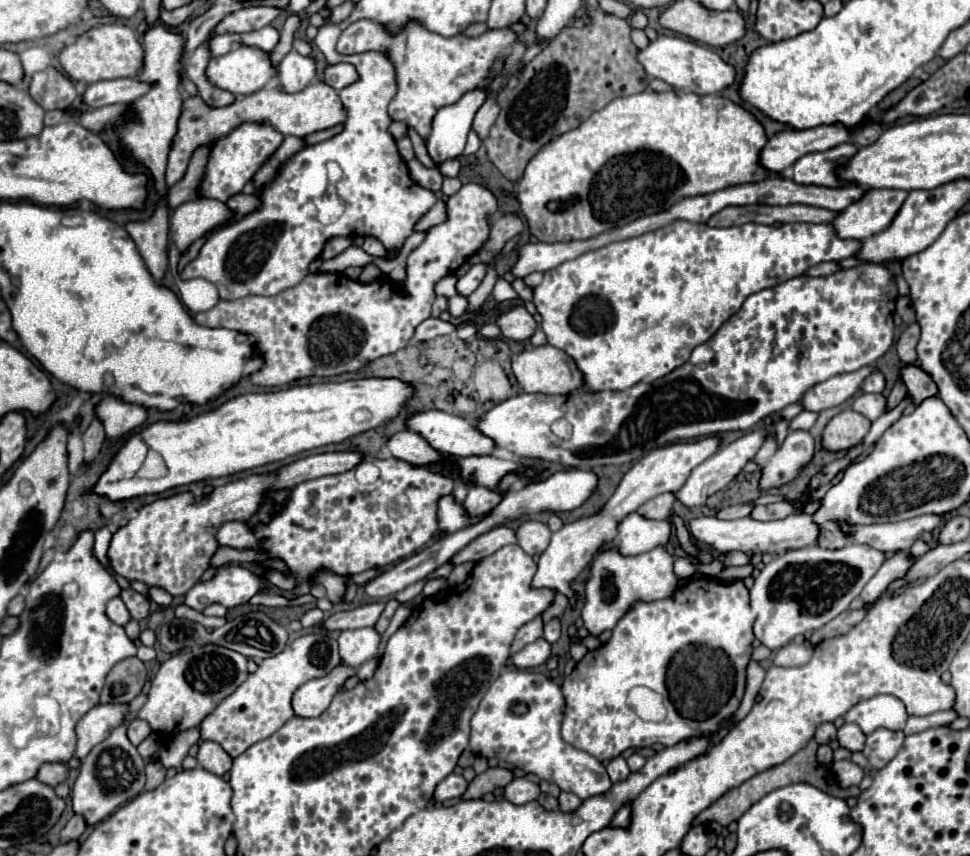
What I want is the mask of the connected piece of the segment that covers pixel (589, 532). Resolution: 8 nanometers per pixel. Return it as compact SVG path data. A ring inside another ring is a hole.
M706 437L700 441L692 441L692 443L672 443L666 447L658 447L650 451L644 459L636 461L632 469L622 477L614 495L606 501L606 505L598 513L590 517L582 517L574 523L568 523L552 535L548 549L538 559L538 571L534 575L532 585L538 589L550 587L570 597L572 595L570 583L594 559L594 555L602 549L602 545L614 541L614 537L618 535L618 523L622 523L626 515L634 513L642 503L650 501L652 497L662 495L666 491L678 491L684 485L686 477L692 473L692 469L698 467L702 461L706 461L716 451L718 451L718 439Z

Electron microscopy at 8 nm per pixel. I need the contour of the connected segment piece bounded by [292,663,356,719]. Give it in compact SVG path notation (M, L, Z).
M342 663L340 667L330 671L330 675L324 675L322 679L312 679L312 681L304 683L302 687L298 687L298 691L292 697L294 715L304 717L304 719L318 717L322 711L328 709L336 691L352 675L356 675L356 669Z

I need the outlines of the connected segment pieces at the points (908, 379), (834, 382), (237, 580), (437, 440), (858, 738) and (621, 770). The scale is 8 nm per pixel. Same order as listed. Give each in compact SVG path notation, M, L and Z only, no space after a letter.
M906 365L900 371L900 379L906 383L908 387L908 395L914 399L914 403L918 405L920 401L924 401L926 397L936 395L936 383L930 379L928 373L924 373L920 367L916 365Z
M870 365L852 371L852 373L842 373L842 375L834 375L818 385L814 385L812 389L806 391L802 405L808 411L822 411L828 407L836 407L842 405L844 401L848 401L864 383L866 375L870 375L874 369Z
M226 565L220 567L212 579L196 583L186 593L185 604L196 611L204 611L212 603L220 603L230 609L246 603L262 587L262 579L258 579L248 569L240 565Z
M444 411L418 413L408 419L408 429L420 433L434 449L458 457L492 455L496 449L494 441L482 435L478 427Z
M844 723L840 729L838 729L838 743L848 749L848 751L862 751L864 749L864 733L862 729L856 725L856 723Z
M618 757L618 759L610 759L608 765L606 765L606 771L612 779L612 783L618 783L618 781L624 781L628 775L630 775L630 769L626 765L626 759L624 757Z

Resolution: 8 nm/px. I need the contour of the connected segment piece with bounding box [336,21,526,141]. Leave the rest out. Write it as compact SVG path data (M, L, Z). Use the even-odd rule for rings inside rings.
M358 21L342 31L336 49L342 55L364 53L366 49L388 53L390 61L396 67L396 83L398 83L398 93L392 99L388 113L394 121L406 121L410 127L414 127L422 139L430 135L430 123L438 109L456 103L466 91L484 89L490 95L486 97L484 105L476 111L472 123L472 131L476 131L478 137L484 141L500 113L500 103L496 99L498 91L506 87L510 75L520 73L524 69L522 55L526 51L526 43L520 41L512 29L492 29L480 37L456 35L446 39L438 33L424 29L418 23L408 23L400 33L390 35L380 23ZM498 59L504 61L500 79L490 79L490 69Z

